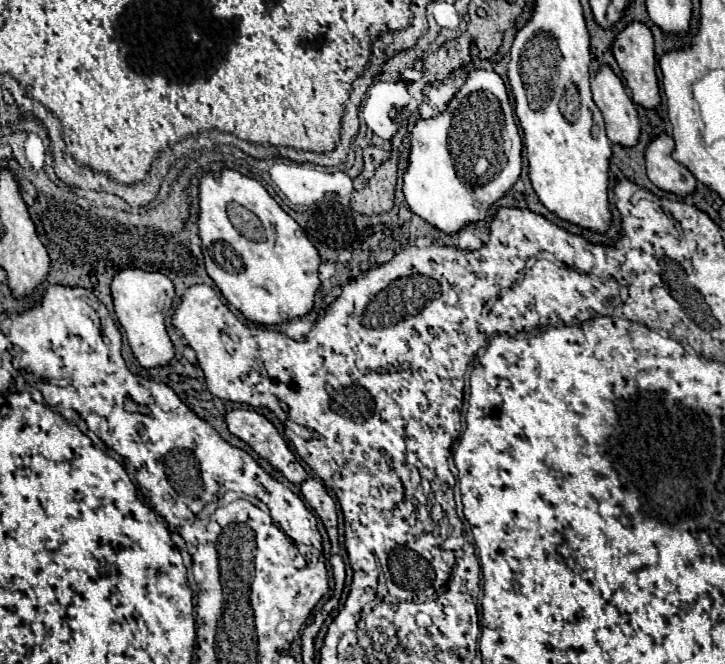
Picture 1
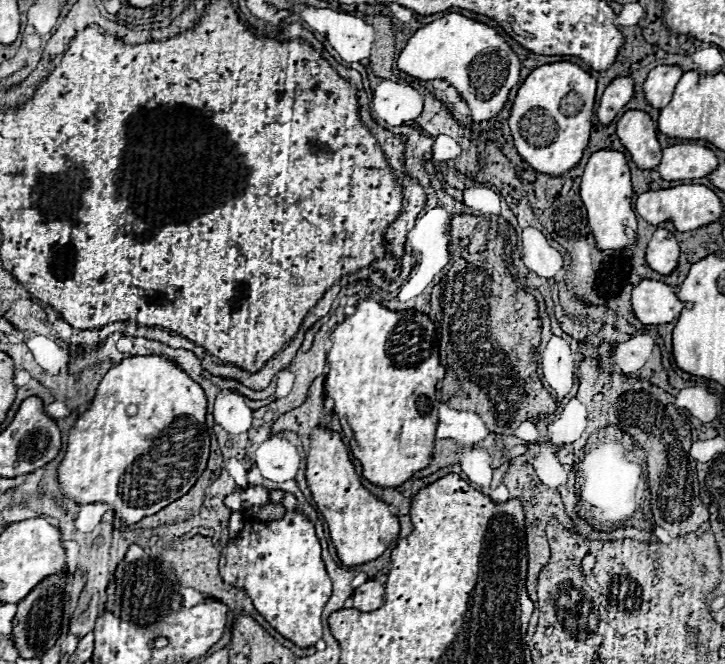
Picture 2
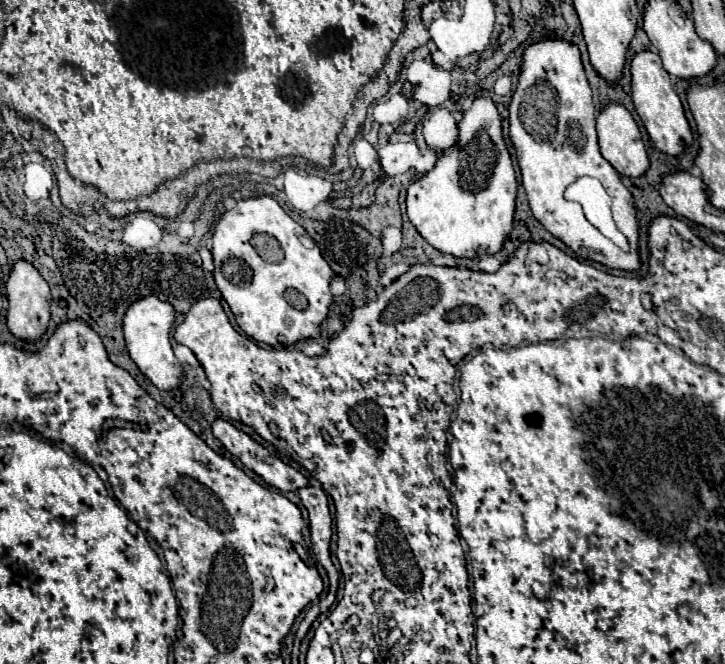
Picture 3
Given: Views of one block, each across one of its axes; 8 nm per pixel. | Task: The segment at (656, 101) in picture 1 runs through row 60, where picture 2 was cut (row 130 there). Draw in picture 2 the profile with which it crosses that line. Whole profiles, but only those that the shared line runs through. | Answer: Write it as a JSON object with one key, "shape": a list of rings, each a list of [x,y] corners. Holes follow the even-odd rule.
{"shape":[[[642,110],[626,112],[618,120],[616,134],[638,168],[654,170],[660,164],[662,148],[656,138],[656,126],[646,112]]]}

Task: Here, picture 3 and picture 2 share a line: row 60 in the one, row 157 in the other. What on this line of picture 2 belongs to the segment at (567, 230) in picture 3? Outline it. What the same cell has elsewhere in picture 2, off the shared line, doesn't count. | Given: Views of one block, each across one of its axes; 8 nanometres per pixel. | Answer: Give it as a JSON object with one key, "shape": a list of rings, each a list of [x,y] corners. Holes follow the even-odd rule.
{"shape":[[[554,62],[532,70],[520,86],[508,118],[518,154],[540,174],[568,174],[580,162],[590,142],[594,96],[596,80],[572,62]]]}

